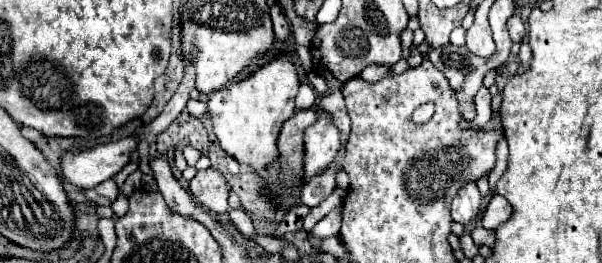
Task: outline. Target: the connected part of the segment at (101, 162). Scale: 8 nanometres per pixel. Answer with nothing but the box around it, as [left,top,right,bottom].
[60,138,136,188]

